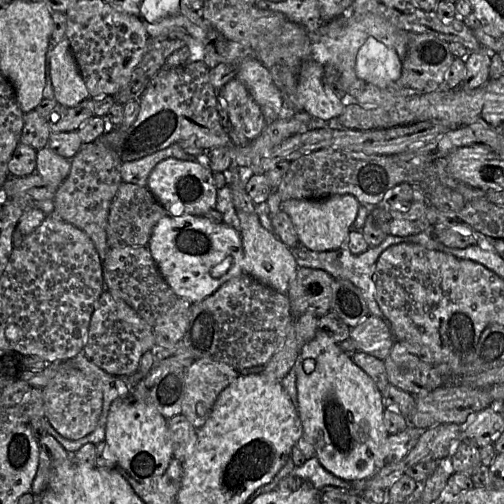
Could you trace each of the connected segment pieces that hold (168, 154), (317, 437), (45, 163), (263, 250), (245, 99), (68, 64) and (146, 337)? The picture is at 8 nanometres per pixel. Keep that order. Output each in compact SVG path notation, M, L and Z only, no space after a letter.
M177 143L135 161L123 162L120 167L123 182L141 187L147 186L153 168L161 161L175 158L183 161L196 161L195 156L186 154Z
M319 329L315 337L303 345L295 362L297 410L303 435L314 447L320 464L334 476L349 483L372 477L385 463L387 437L384 425L383 396L371 378L344 353L338 343Z
M48 147L37 151L36 173L53 189L58 190L71 170L71 160L66 159Z
M229 167L222 172L226 178L226 184L231 188L232 201L240 220L240 236L243 246L242 269L254 279L269 286L275 291L285 294L296 277L297 264L290 251L277 237L263 228L255 212L255 204L252 202L246 191L248 178L243 181L235 169Z
M236 77L218 91L218 96L227 105L232 126L247 139L255 139L265 128L266 121L260 106Z
M66 38L52 52L50 76L54 98L59 105L74 107L90 97Z
M105 289L91 318L86 357L97 367L113 376L134 374L144 353L156 349L153 327L141 318L126 302Z

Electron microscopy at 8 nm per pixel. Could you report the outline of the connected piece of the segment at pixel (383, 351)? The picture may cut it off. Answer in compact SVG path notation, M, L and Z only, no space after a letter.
M369 315L354 328L349 336L356 344L356 350L385 360L396 342L390 326L381 318Z

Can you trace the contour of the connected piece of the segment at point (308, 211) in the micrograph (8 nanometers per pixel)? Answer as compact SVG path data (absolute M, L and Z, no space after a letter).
M350 194L332 195L318 200L290 199L281 202L281 210L288 214L300 244L313 251L341 248L353 229L360 203Z

